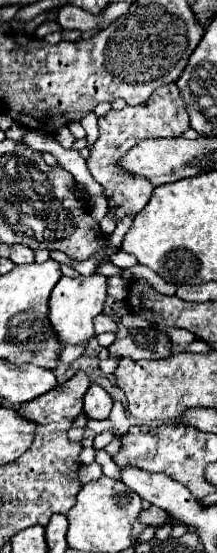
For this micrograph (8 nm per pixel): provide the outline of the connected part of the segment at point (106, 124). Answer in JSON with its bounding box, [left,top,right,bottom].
[86,83,190,219]

